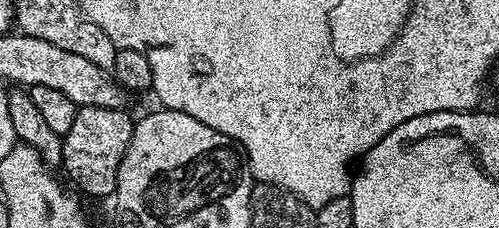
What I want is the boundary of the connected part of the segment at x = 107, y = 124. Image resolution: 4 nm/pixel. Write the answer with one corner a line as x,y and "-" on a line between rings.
82,106
77,109
70,132
62,136
64,140
62,170
68,173
67,181
81,195
89,194
92,198
108,199
115,195
118,168
122,164
122,156
126,156
126,148
130,144
134,125
134,118
128,113
127,109
115,110
93,106

